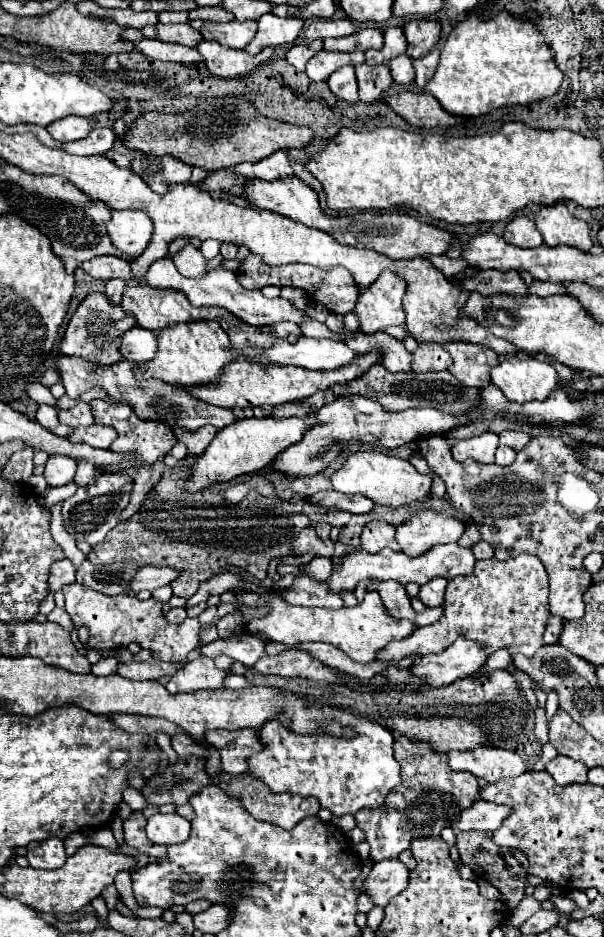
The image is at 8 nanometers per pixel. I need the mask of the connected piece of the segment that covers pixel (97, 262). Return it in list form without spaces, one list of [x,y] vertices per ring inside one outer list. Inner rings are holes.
[[[96,256],[94,260],[84,262],[82,270],[86,270],[90,276],[100,278],[100,280],[112,280],[112,278],[130,280],[130,278],[134,278],[130,264],[118,256]]]

